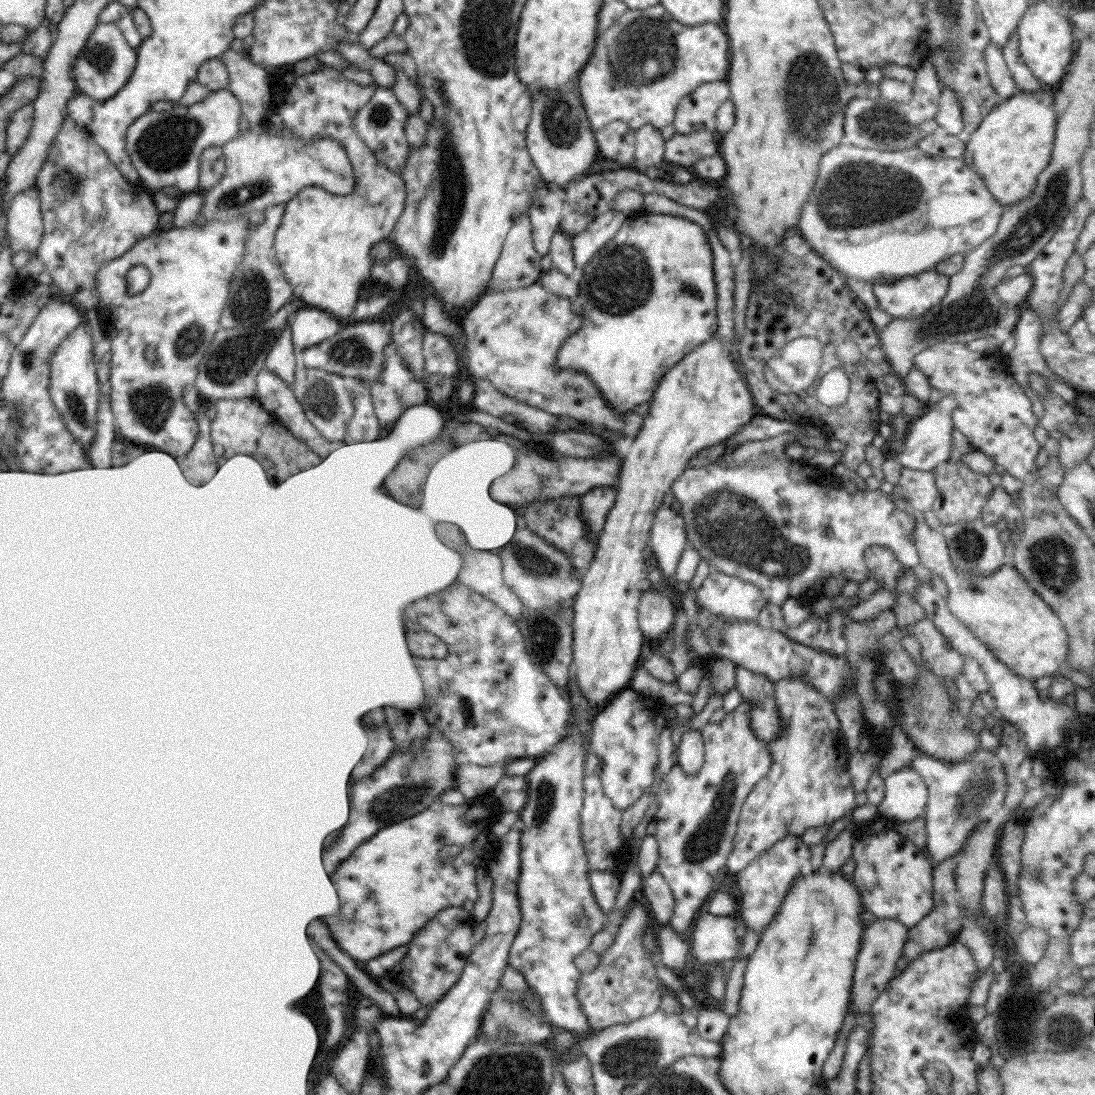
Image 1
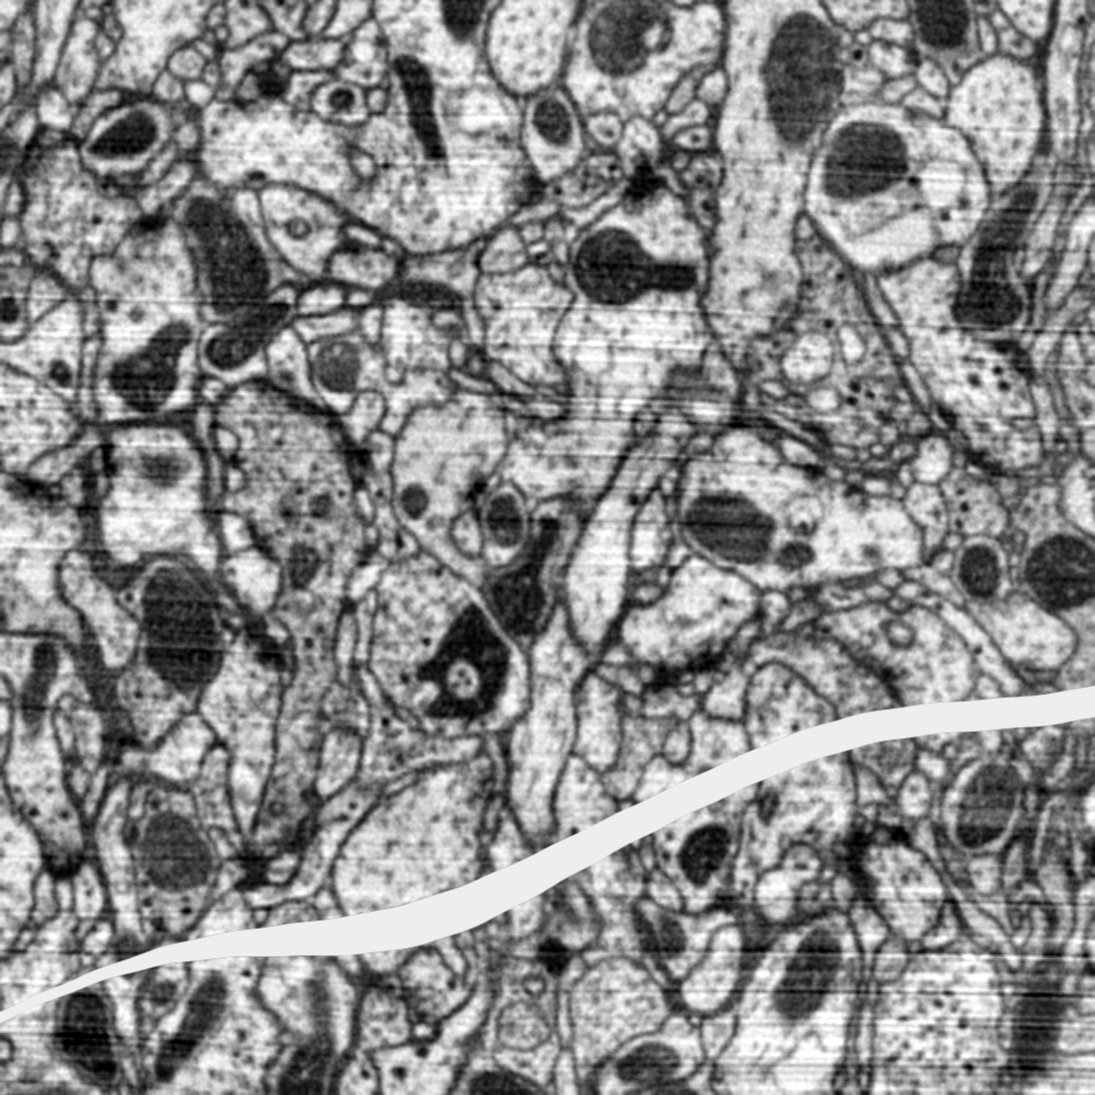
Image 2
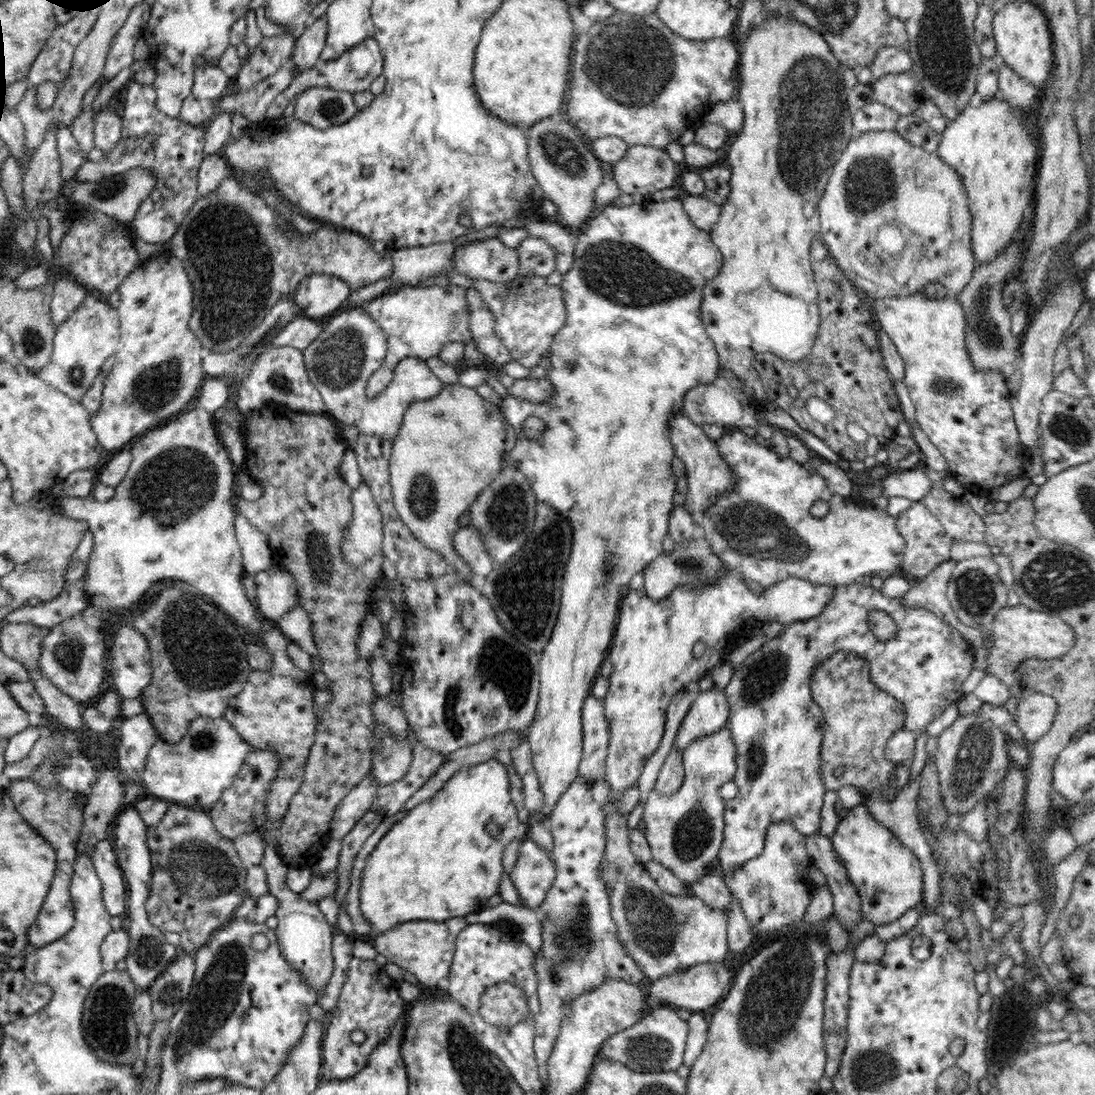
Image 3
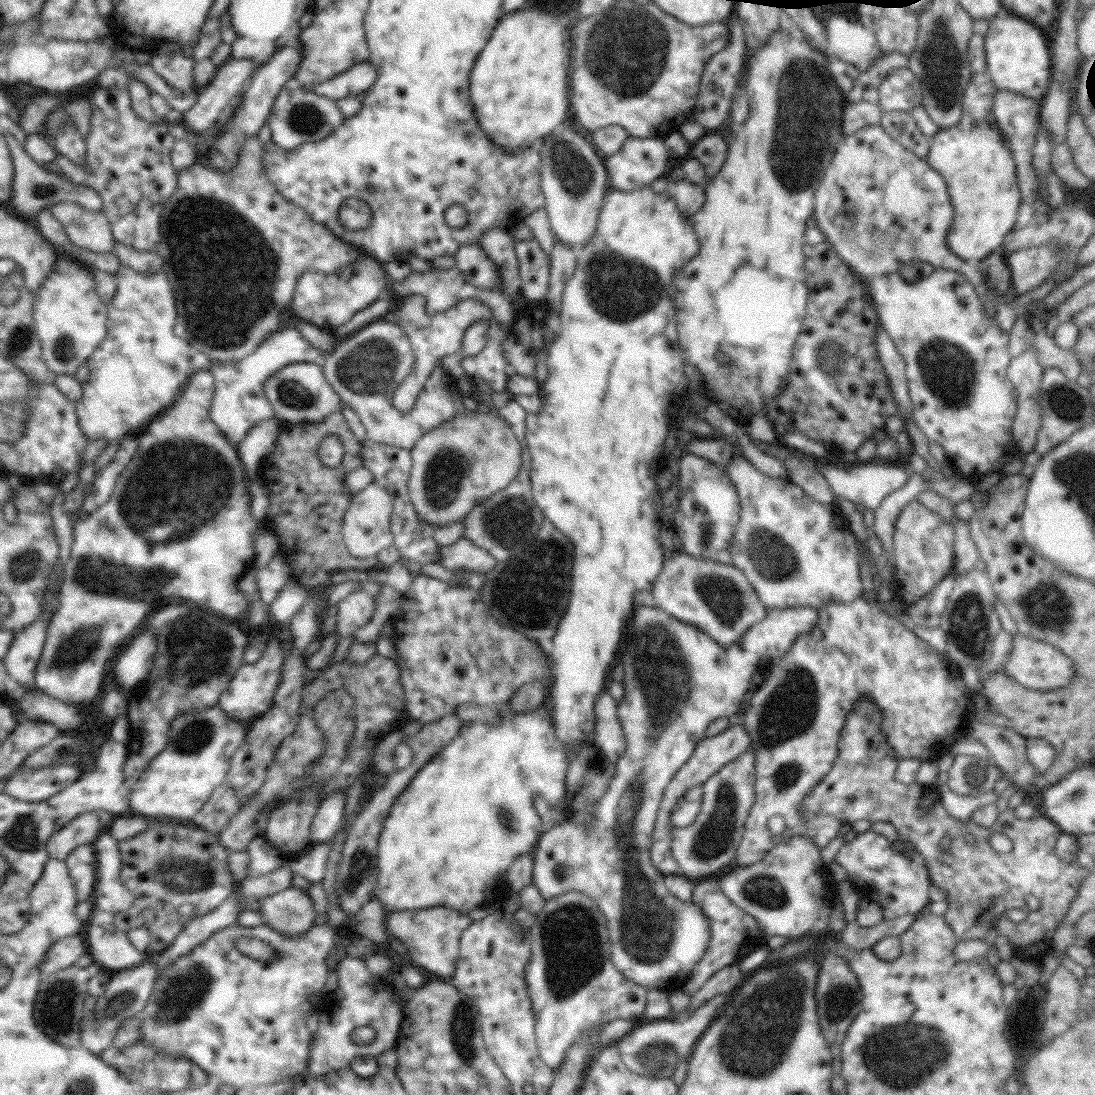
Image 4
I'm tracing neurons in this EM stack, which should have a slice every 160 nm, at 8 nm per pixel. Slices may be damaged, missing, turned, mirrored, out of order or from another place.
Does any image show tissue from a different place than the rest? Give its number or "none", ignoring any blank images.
none

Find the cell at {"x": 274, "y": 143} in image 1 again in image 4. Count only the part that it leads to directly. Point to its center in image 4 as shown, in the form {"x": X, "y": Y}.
{"x": 415, "y": 149}

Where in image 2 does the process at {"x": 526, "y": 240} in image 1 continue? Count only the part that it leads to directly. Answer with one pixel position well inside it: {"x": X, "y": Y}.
{"x": 506, "y": 253}

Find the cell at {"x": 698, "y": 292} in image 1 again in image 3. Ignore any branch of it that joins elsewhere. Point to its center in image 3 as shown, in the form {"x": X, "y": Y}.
{"x": 639, "y": 340}

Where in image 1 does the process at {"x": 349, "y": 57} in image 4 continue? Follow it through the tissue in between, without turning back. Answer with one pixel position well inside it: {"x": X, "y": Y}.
{"x": 382, "y": 24}

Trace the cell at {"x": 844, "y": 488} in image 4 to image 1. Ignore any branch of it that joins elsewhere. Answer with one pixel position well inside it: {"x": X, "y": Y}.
{"x": 929, "y": 439}

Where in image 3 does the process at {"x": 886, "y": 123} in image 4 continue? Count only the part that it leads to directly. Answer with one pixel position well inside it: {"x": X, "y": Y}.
{"x": 912, "y": 127}

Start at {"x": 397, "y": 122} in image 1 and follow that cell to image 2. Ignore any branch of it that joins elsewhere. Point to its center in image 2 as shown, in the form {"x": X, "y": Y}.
{"x": 340, "y": 103}

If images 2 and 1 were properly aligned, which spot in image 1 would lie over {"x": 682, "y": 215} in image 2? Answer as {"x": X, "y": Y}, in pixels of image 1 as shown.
{"x": 684, "y": 234}

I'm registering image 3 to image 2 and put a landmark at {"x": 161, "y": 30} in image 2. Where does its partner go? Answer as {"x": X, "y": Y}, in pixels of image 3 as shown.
{"x": 188, "y": 60}

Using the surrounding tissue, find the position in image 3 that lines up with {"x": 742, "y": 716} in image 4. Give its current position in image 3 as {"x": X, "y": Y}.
{"x": 709, "y": 690}

